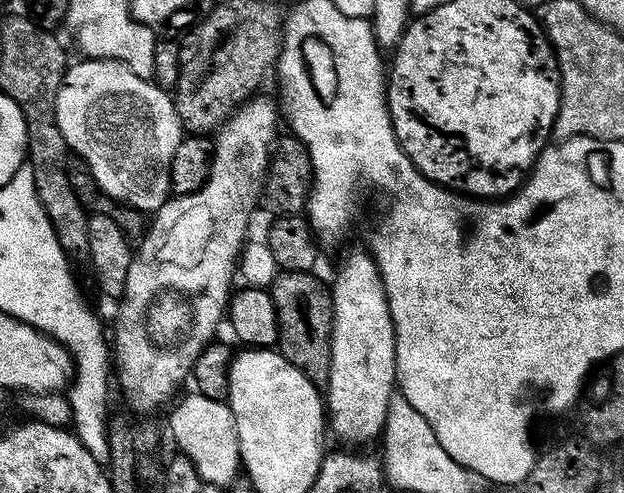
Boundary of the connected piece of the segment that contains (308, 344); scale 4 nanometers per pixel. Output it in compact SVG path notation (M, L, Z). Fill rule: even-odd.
M280 271L269 291L279 323L277 351L297 370L301 370L316 386L327 383L327 369L331 363L331 290L326 283L319 284L314 271Z

